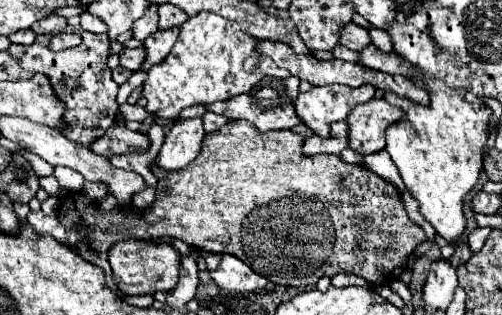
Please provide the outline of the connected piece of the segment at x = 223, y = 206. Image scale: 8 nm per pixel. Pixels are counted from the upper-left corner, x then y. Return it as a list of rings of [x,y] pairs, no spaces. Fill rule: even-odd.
[[[229,121],[219,131],[211,133],[211,135],[205,135],[205,145],[203,145],[199,157],[193,161],[193,165],[187,165],[185,169],[179,169],[177,173],[165,173],[163,169],[157,169],[157,165],[151,163],[151,171],[159,179],[159,183],[157,183],[157,201],[155,201],[155,205],[151,209],[137,209],[133,205],[121,205],[115,211],[111,211],[111,213],[101,213],[95,207],[97,203],[93,199],[89,199],[81,191],[79,193],[77,191],[69,191],[63,197],[65,203],[59,209],[59,219],[67,227],[67,245],[75,251],[75,245],[79,243],[79,237],[77,237],[77,233],[71,227],[77,227],[81,233],[85,233],[85,243],[93,251],[109,251],[111,245],[117,243],[117,241],[121,241],[121,239],[125,239],[125,235],[133,237],[133,239],[177,237],[177,239],[185,241],[185,243],[195,245],[195,247],[199,247],[203,251],[209,251],[209,253],[217,253],[217,255],[231,253],[231,255],[239,257],[241,261],[245,261],[249,267],[253,267],[257,273],[261,273],[263,277],[267,277],[271,283],[279,283],[279,285],[315,287],[321,277],[325,277],[325,275],[327,277],[335,277],[337,273],[355,273],[355,275],[367,279],[373,285],[389,285],[393,279],[397,279],[401,275],[401,271],[405,269],[405,265],[409,261],[409,255],[415,251],[415,247],[427,239],[423,227],[417,225],[417,223],[413,223],[409,219],[409,215],[405,211],[405,205],[403,205],[403,199],[401,199],[401,193],[389,181],[381,179],[379,175],[375,175],[367,167],[345,163],[339,155],[309,155],[309,157],[305,157],[303,151],[301,151],[303,141],[305,141],[305,137],[299,135],[299,133],[295,133],[295,131],[291,131],[291,129],[261,133],[249,121]]]

